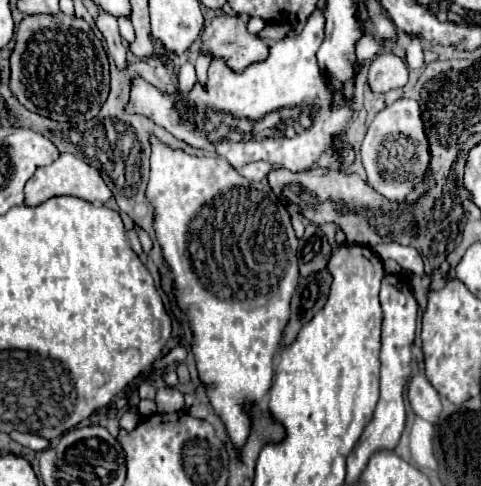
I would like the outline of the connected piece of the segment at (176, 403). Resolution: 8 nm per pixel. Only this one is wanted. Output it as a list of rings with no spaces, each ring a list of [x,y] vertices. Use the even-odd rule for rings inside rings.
[[[160,388],[156,394],[156,406],[158,412],[180,412],[184,410],[184,396],[176,388]]]

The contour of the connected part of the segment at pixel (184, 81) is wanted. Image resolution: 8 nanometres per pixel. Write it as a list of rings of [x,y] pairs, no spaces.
[[[184,62],[180,66],[180,76],[178,76],[178,88],[180,92],[190,92],[196,84],[196,72],[194,72],[194,66],[190,62]]]

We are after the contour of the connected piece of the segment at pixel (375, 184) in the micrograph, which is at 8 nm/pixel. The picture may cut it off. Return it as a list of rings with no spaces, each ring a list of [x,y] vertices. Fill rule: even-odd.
[[[400,98],[394,104],[386,106],[370,122],[366,138],[360,146],[360,158],[368,174],[368,184],[386,196],[392,202],[404,200],[406,194],[424,178],[424,172],[430,162],[428,140],[420,116],[420,106],[416,100]]]

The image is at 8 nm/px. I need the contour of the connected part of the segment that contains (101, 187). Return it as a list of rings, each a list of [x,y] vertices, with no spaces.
[[[62,154],[56,162],[38,168],[26,184],[26,204],[28,206],[38,206],[52,196],[76,196],[88,202],[104,204],[106,200],[112,198],[112,190],[106,186],[106,182],[102,180],[100,172],[96,172],[96,168],[92,168],[90,164],[86,164],[84,160],[72,154]]]

